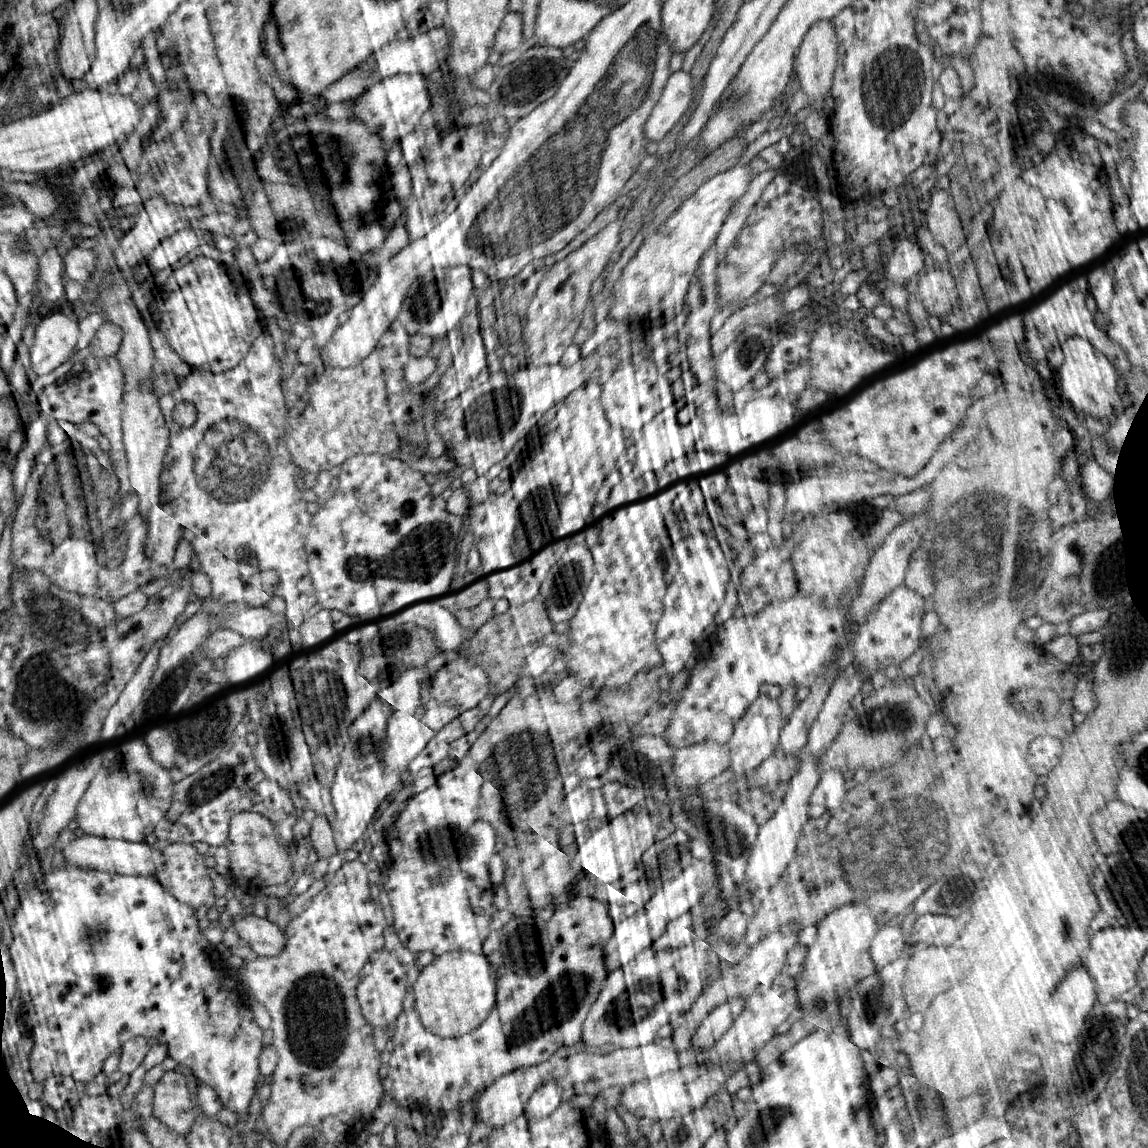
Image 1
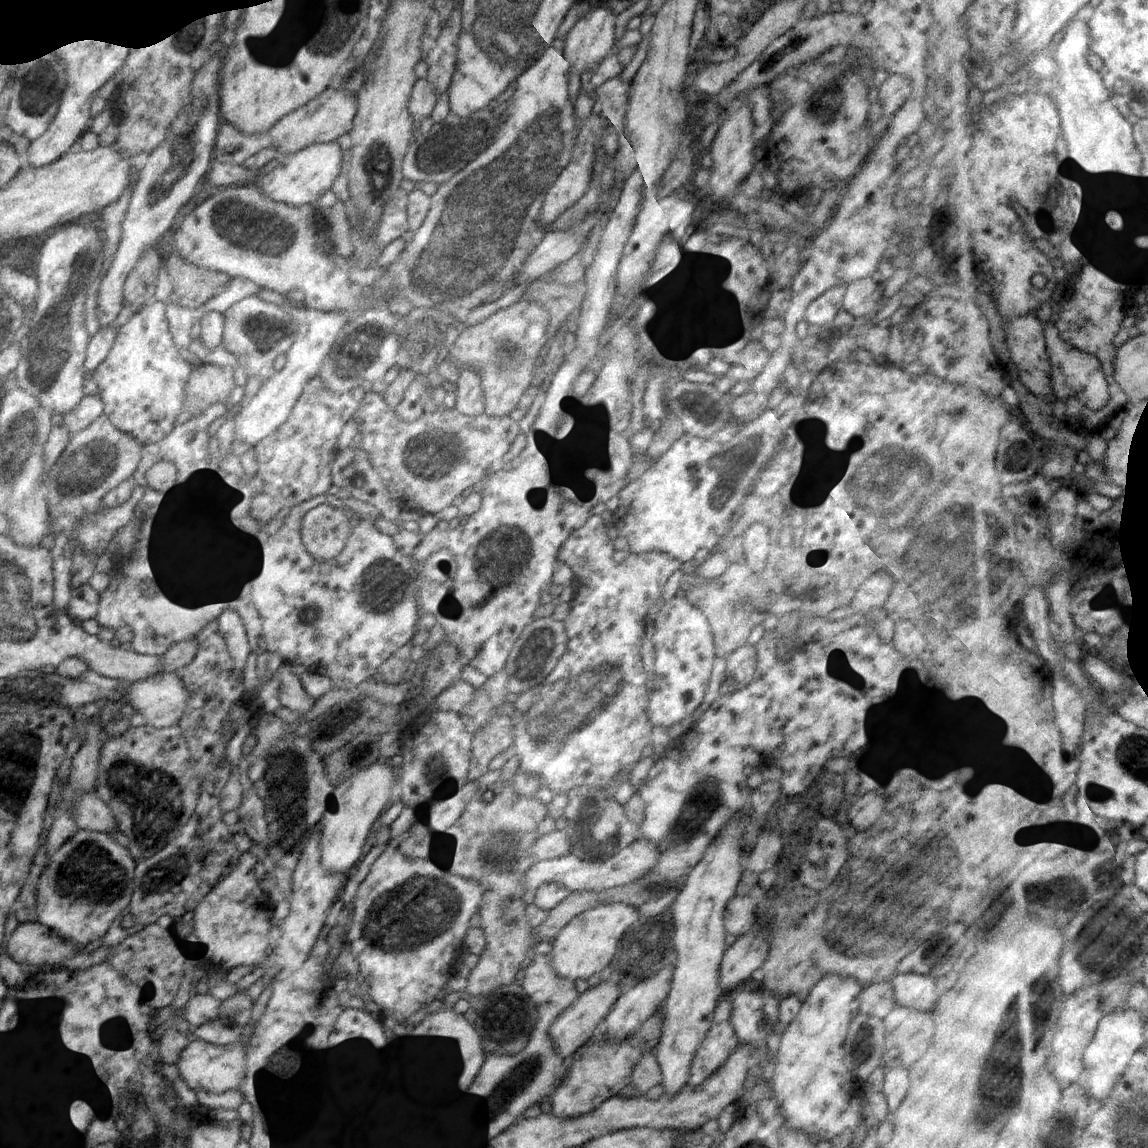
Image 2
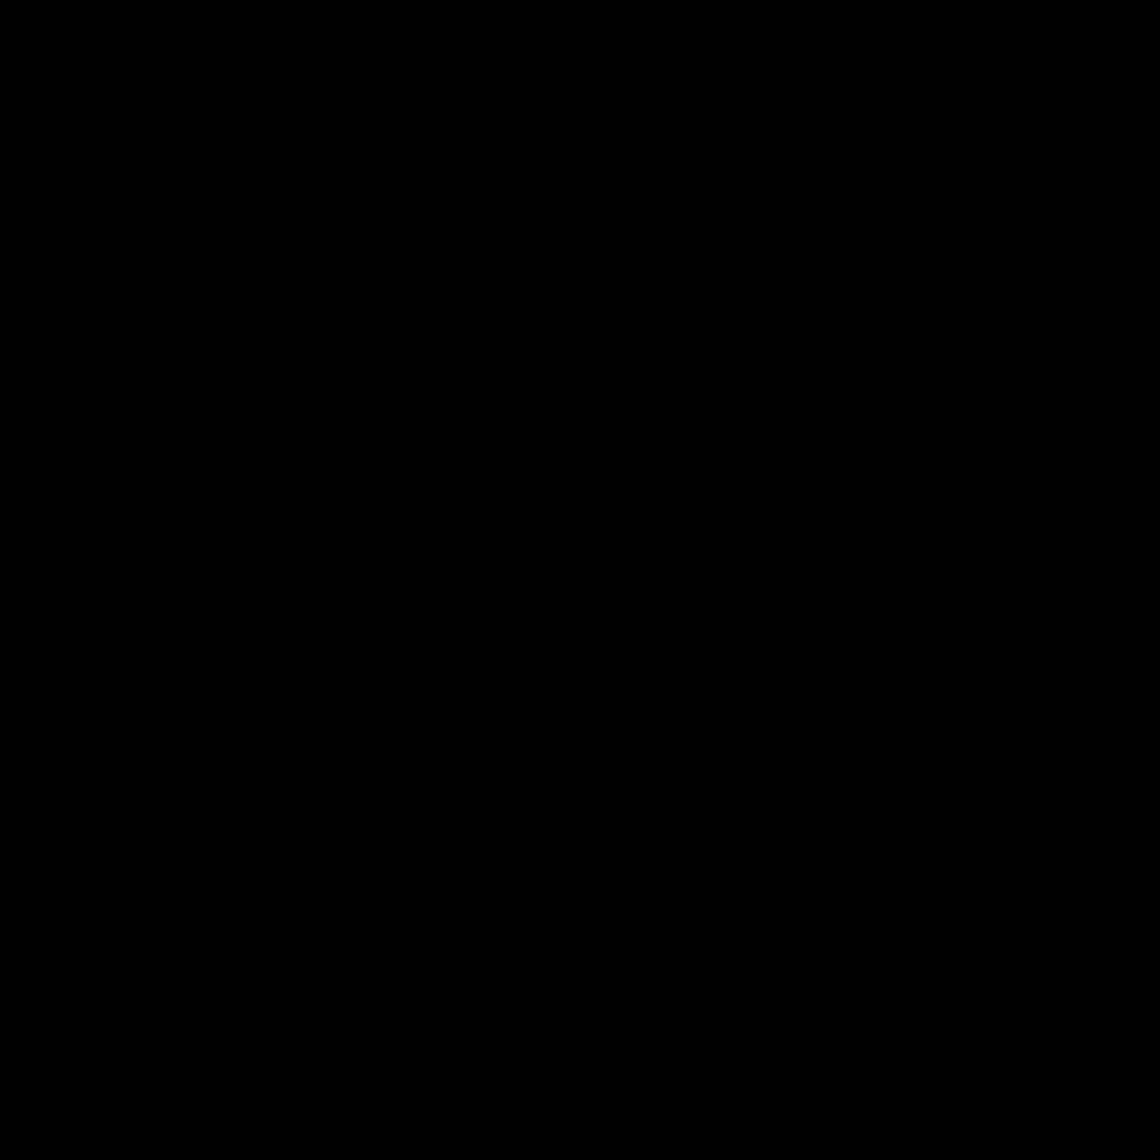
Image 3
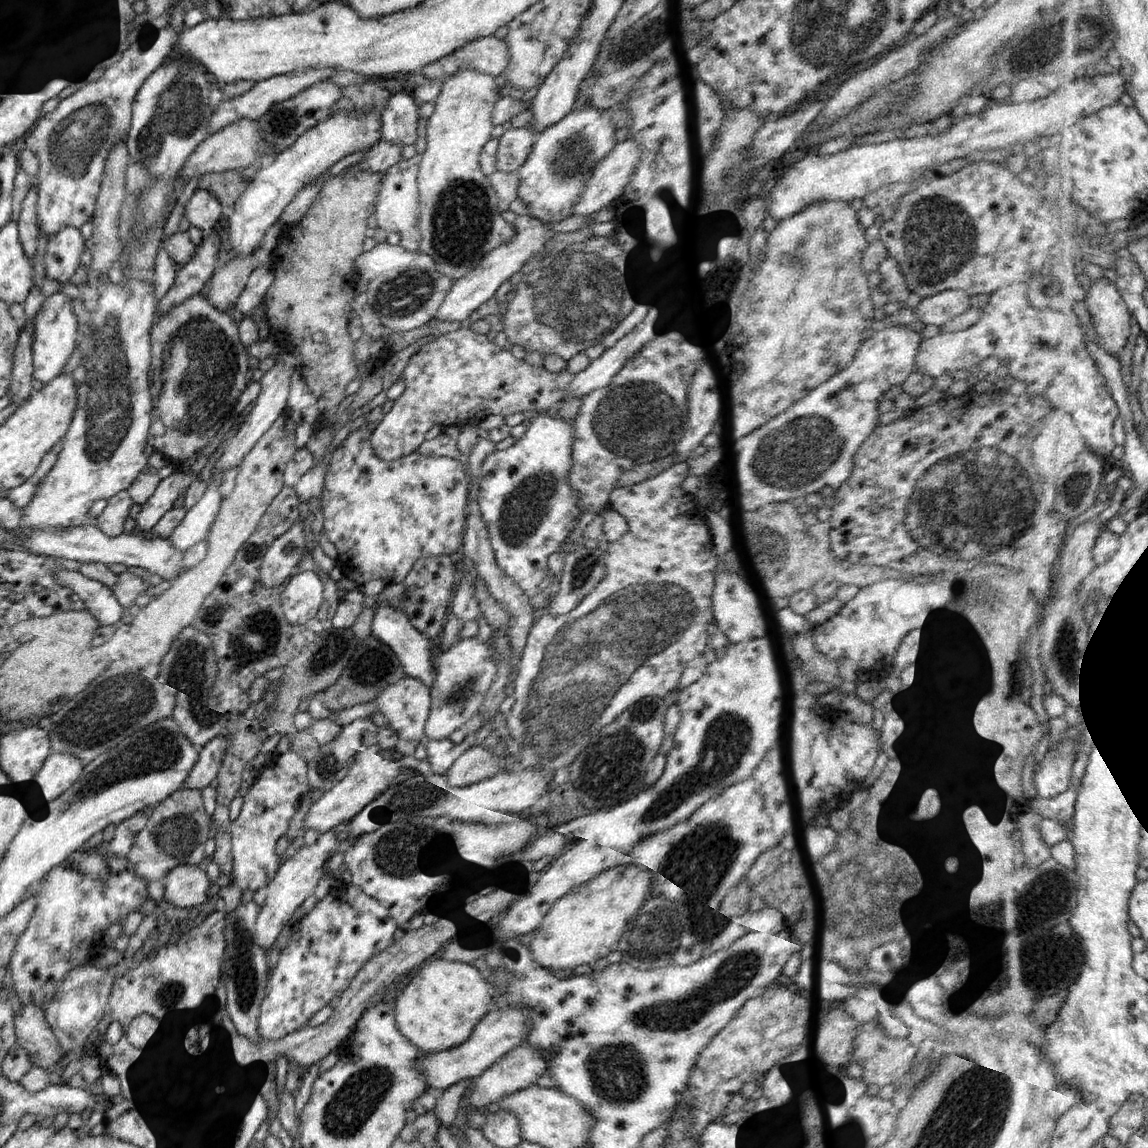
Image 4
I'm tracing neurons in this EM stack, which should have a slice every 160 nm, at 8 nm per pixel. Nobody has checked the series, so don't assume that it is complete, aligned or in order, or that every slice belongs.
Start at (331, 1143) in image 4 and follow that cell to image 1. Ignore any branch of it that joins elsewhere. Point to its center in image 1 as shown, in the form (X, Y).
(532, 1017)

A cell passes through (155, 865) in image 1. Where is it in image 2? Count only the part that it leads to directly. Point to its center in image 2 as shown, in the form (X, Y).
(32, 943)

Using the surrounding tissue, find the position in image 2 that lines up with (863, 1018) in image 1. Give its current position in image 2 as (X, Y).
(858, 1075)

